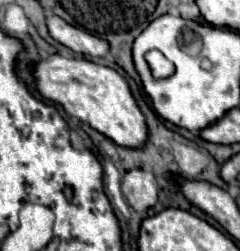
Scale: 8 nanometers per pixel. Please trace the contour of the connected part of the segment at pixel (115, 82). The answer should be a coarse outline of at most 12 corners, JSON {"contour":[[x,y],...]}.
{"contour":[[84,58],[32,64],[40,96],[118,146],[148,138],[126,80]]}

